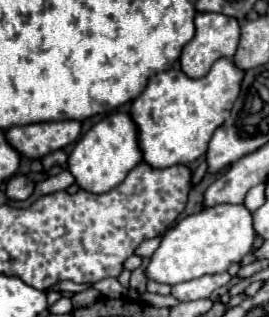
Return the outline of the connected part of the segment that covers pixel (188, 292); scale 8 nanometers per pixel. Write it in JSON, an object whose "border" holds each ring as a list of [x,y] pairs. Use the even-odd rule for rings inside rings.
{"border":[[[229,273],[199,277],[197,281],[185,281],[181,285],[171,287],[171,295],[179,301],[191,301],[191,299],[207,299],[215,289],[227,285],[231,279]]]}

